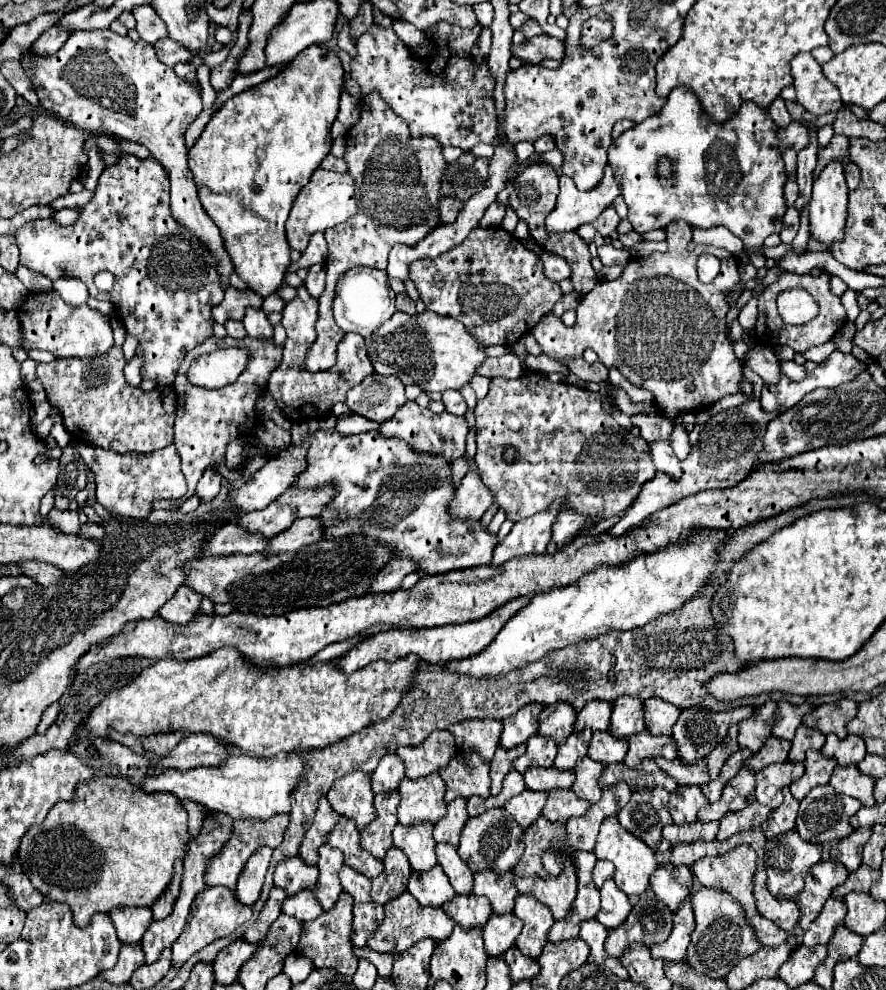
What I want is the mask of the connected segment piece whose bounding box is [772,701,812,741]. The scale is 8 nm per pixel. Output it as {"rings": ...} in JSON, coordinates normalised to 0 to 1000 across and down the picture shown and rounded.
{"rings":[[[880,708],[878,710],[878,718],[880,720],[878,720],[878,726],[876,726],[874,734],[871,734],[871,742],[878,744],[878,746],[894,748],[898,736],[905,730],[907,720],[914,720],[916,712],[912,712],[912,710],[907,710],[907,712],[892,712],[887,708]]]}

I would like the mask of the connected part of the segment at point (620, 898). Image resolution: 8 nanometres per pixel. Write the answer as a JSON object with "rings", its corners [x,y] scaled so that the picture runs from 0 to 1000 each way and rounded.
{"rings":[[[686,888],[679,894],[677,904],[679,904],[679,918],[673,924],[673,930],[677,930],[682,936],[686,936],[691,940],[707,930],[709,922],[713,920],[713,914],[711,914],[709,906],[693,894],[691,888]]]}

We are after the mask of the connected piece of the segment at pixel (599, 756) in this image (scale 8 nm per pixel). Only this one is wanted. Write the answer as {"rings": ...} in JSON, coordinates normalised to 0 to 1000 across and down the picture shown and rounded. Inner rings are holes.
{"rings":[[[673,738],[666,748],[666,755],[664,755],[664,765],[670,769],[677,769],[682,773],[702,771],[707,757],[709,757],[707,748],[693,746],[686,738]]]}

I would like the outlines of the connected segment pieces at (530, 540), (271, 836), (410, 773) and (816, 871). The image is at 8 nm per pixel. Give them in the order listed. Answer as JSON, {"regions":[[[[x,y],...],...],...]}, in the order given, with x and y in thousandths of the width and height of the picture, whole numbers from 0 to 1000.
{"regions":[[[[637,506],[623,508],[621,516],[605,518],[591,526],[585,526],[578,536],[569,542],[567,548],[560,551],[555,571],[567,571],[580,563],[589,561],[612,561],[616,559],[616,551],[621,548],[621,532],[632,516]]],[[[321,821],[305,825],[305,827],[298,827],[298,829],[264,829],[260,849],[253,854],[253,858],[233,876],[233,884],[230,884],[233,894],[251,894],[257,898],[266,898],[269,884],[275,878],[280,866],[296,854],[307,856],[307,858],[314,856],[318,852],[318,845],[321,845],[325,831],[327,831],[327,823],[321,823]]],[[[490,738],[479,751],[470,755],[451,755],[447,763],[458,773],[458,785],[474,787],[494,781],[517,760],[508,738]]],[[[926,870],[916,876],[907,900],[898,906],[905,918],[905,928],[903,928],[905,938],[910,938],[926,924],[939,898],[944,894],[950,894],[955,886],[957,880],[953,878],[953,874],[946,874],[944,870]]]]}

